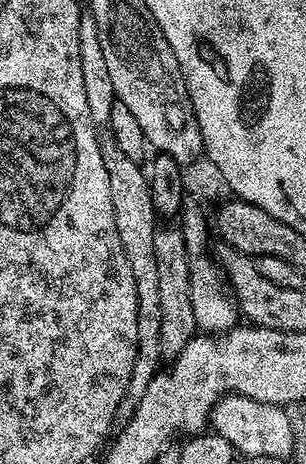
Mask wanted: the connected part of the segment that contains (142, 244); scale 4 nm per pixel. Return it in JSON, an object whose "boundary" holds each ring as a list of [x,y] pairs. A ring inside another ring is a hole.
{"boundary":[[[82,16],[79,23],[79,64],[83,70],[83,88],[87,94],[87,107],[91,107],[91,123],[97,132],[99,151],[103,155],[103,167],[107,167],[107,183],[111,183],[111,207],[115,207],[115,227],[119,231],[119,239],[123,243],[123,251],[127,255],[127,263],[131,263],[131,275],[135,275],[135,291],[137,292],[137,322],[139,323],[139,339],[135,367],[131,367],[131,379],[121,401],[119,410],[122,418],[128,419],[135,412],[139,399],[143,399],[143,391],[147,391],[147,383],[159,371],[162,364],[161,344],[159,343],[159,279],[155,272],[155,243],[153,235],[159,228],[159,218],[151,201],[149,178],[146,170],[138,162],[127,159],[123,151],[119,151],[119,143],[109,130],[111,107],[115,100],[113,84],[107,75],[107,63],[103,59],[103,47],[99,47],[98,32],[95,31],[95,19]]]}

